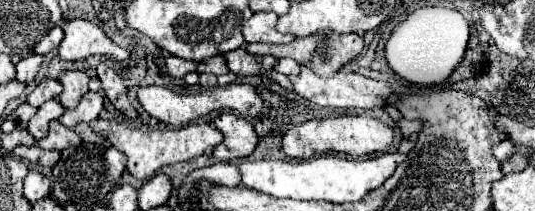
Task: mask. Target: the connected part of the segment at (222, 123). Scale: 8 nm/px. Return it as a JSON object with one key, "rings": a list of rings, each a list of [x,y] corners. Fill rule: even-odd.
{"rings":[[[223,113],[213,123],[225,137],[223,143],[219,143],[213,149],[213,155],[219,161],[245,159],[255,151],[255,147],[259,143],[259,137],[257,137],[253,125],[247,123],[243,117],[237,117],[233,113]]]}

